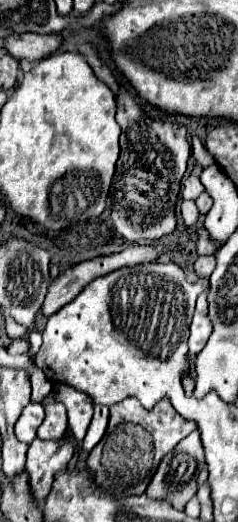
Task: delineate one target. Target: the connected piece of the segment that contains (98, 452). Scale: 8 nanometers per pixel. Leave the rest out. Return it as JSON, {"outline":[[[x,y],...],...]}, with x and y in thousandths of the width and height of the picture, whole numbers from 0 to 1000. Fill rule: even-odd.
{"outline":[[[534,761],[517,764],[517,772],[483,772],[458,780],[466,784],[466,803],[458,803],[458,818],[450,830],[433,833],[433,841],[382,860],[374,875],[366,875],[366,895],[391,910],[391,921],[408,933],[424,933],[433,941],[450,941],[475,952],[542,952],[542,948],[592,948],[618,937],[618,925],[643,914],[643,902],[668,895],[676,879],[735,860],[735,852],[786,837],[803,826],[828,822],[819,807],[769,803],[735,780],[718,780],[718,772],[702,772],[702,764],[676,764],[643,787],[618,787],[567,761]]]}

